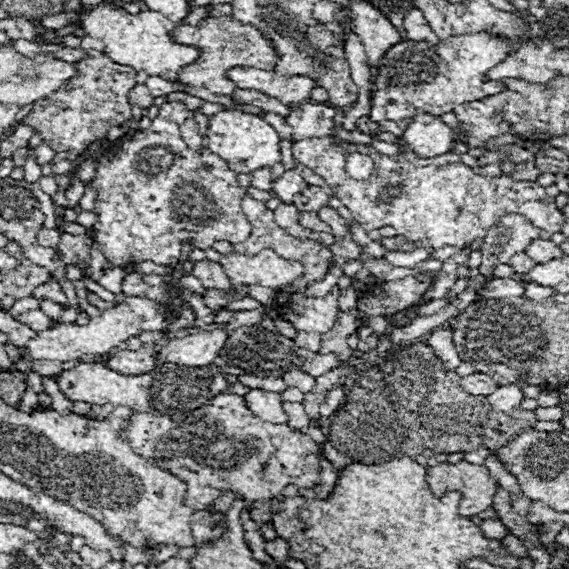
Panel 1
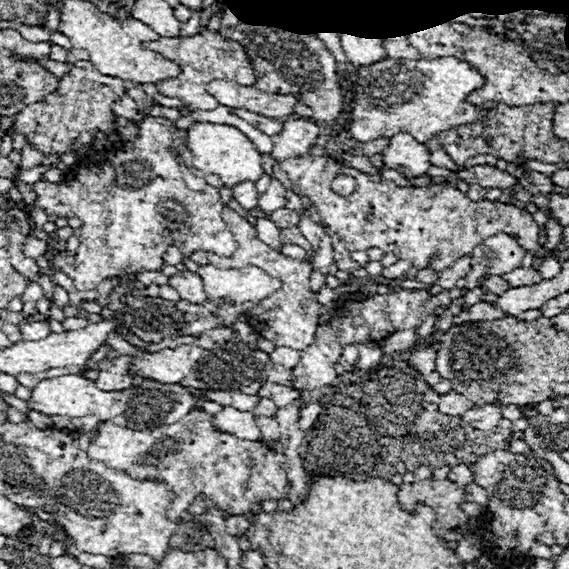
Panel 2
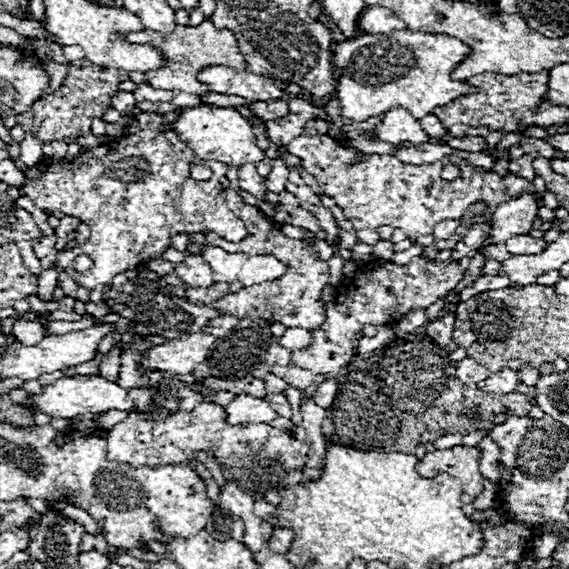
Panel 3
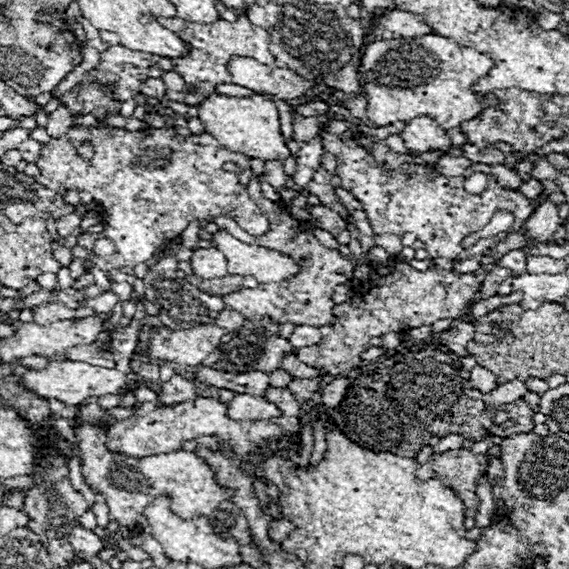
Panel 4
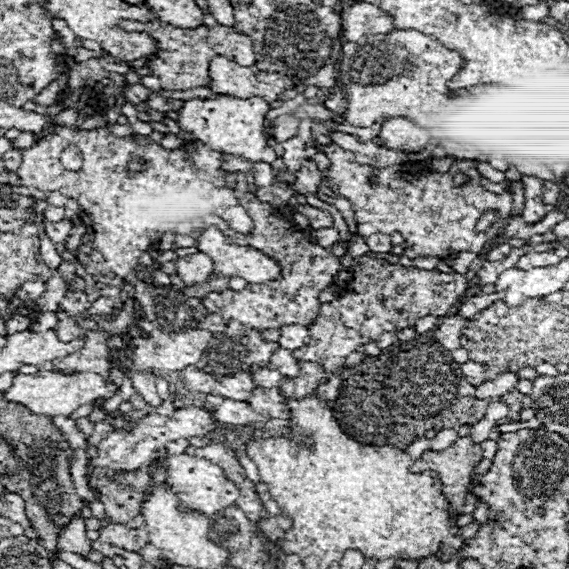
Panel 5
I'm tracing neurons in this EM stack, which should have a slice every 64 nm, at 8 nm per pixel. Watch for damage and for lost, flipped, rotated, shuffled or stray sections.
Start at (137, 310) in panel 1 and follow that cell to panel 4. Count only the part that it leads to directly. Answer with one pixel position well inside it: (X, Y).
(32, 339)

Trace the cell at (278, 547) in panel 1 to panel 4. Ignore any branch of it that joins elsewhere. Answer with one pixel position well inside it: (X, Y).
(279, 529)

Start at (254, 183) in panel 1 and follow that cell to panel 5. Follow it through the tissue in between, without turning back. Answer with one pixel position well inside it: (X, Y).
(263, 175)

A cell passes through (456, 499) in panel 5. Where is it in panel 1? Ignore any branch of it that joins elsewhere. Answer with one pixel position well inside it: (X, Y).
(477, 488)

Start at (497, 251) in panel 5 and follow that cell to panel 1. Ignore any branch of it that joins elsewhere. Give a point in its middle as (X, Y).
(521, 263)

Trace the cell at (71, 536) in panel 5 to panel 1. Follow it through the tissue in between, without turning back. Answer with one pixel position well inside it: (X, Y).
(94, 559)

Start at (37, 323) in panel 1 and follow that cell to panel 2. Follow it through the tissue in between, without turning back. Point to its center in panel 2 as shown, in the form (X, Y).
(38, 331)

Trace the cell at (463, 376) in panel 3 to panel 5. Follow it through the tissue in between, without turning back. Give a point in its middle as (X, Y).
(474, 373)

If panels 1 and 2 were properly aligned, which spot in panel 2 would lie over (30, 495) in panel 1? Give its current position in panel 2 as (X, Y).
(6, 505)

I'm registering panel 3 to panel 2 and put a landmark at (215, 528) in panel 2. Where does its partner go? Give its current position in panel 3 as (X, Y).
(242, 515)

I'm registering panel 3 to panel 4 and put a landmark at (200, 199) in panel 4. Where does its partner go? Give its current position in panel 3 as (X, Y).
(177, 208)

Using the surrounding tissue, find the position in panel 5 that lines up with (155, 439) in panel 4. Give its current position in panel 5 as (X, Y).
(150, 445)

